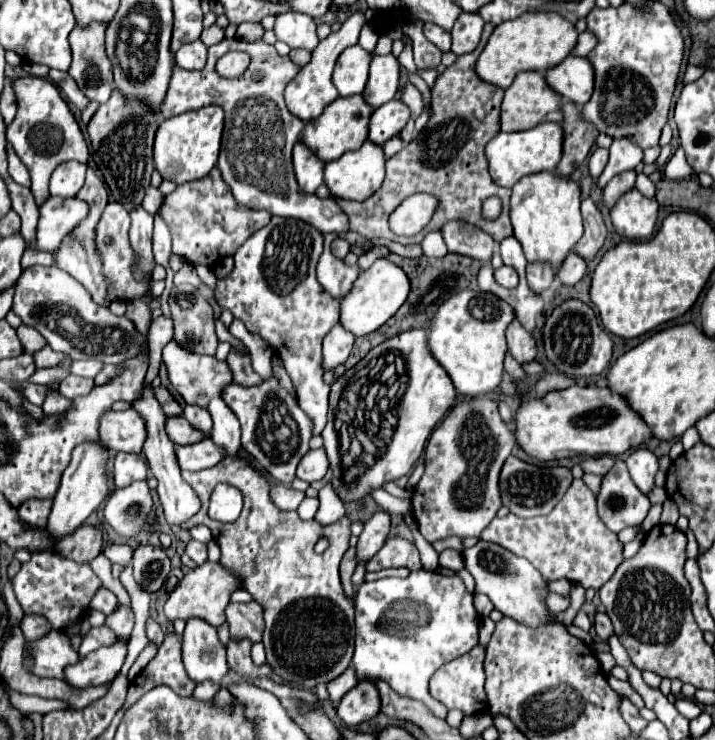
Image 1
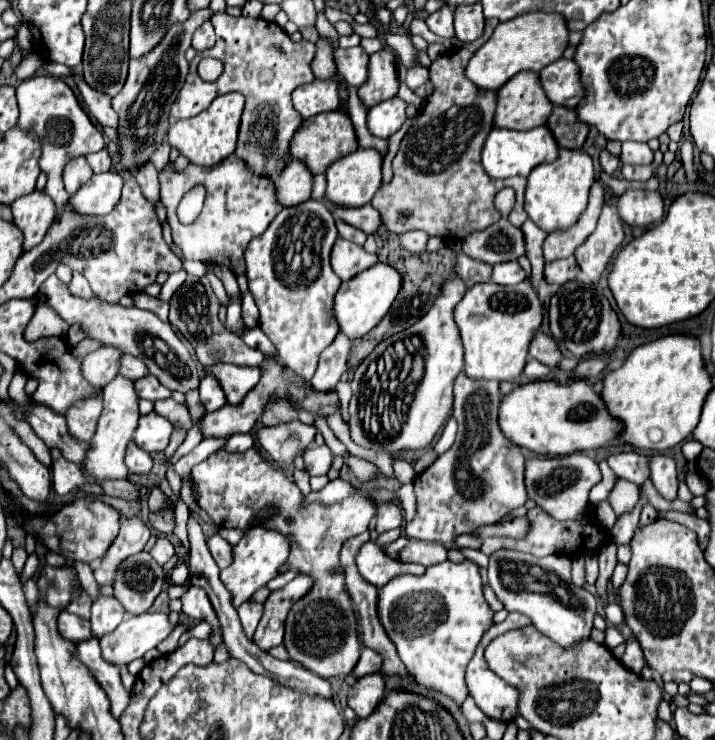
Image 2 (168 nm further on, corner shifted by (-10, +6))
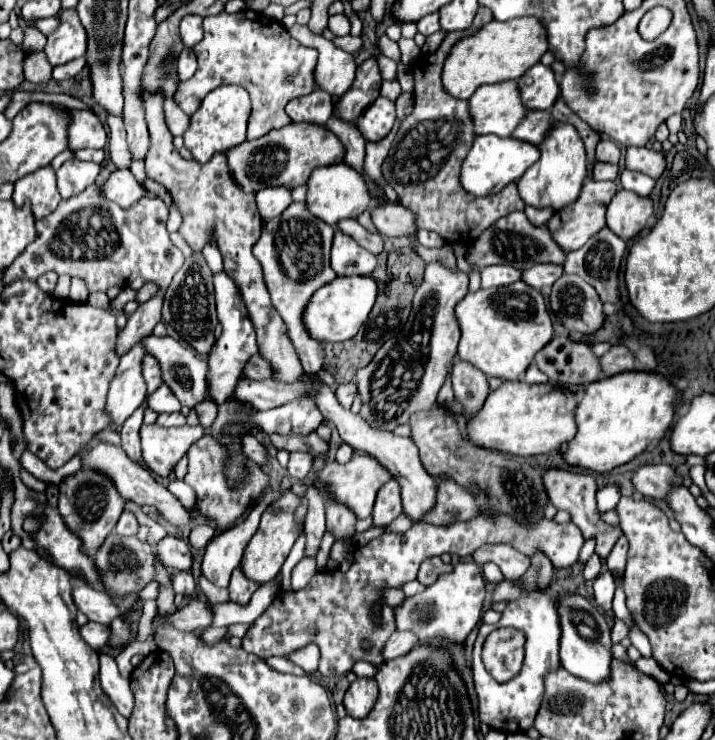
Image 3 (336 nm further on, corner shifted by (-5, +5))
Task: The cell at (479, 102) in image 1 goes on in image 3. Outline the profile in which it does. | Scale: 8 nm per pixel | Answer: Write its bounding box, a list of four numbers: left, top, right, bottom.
[382,7,520,245]

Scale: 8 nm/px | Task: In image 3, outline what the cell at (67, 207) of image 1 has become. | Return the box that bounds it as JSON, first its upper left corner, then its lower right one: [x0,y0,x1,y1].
[102,169,146,209]

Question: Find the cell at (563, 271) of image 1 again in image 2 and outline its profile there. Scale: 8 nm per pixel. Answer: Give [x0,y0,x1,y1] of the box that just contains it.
[545,256,579,284]

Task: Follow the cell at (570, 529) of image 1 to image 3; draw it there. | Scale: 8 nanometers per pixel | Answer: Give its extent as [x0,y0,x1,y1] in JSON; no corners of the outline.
[472,543,530,579]

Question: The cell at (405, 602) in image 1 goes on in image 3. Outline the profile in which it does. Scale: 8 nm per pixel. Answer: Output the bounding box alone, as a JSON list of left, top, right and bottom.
[394,563,486,641]

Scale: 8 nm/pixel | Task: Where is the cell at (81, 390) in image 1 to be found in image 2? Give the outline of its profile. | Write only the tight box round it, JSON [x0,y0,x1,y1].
[81,348,121,388]

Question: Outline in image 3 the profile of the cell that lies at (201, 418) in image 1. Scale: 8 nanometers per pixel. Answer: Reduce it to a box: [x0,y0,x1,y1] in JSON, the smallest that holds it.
[208,271,259,405]

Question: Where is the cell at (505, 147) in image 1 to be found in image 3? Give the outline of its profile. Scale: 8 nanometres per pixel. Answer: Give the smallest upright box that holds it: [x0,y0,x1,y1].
[460,135,540,197]

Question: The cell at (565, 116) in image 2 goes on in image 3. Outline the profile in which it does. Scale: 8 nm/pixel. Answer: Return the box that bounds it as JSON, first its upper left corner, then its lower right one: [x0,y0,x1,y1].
[512,111,552,145]

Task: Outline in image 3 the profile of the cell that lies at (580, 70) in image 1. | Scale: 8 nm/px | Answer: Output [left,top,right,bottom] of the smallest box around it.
[516,63,560,109]

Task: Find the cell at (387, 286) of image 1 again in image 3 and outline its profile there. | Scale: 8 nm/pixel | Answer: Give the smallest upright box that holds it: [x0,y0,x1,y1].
[302,275,378,343]

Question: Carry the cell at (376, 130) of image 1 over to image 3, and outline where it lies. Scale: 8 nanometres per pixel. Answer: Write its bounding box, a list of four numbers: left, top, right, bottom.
[356,97,396,141]

